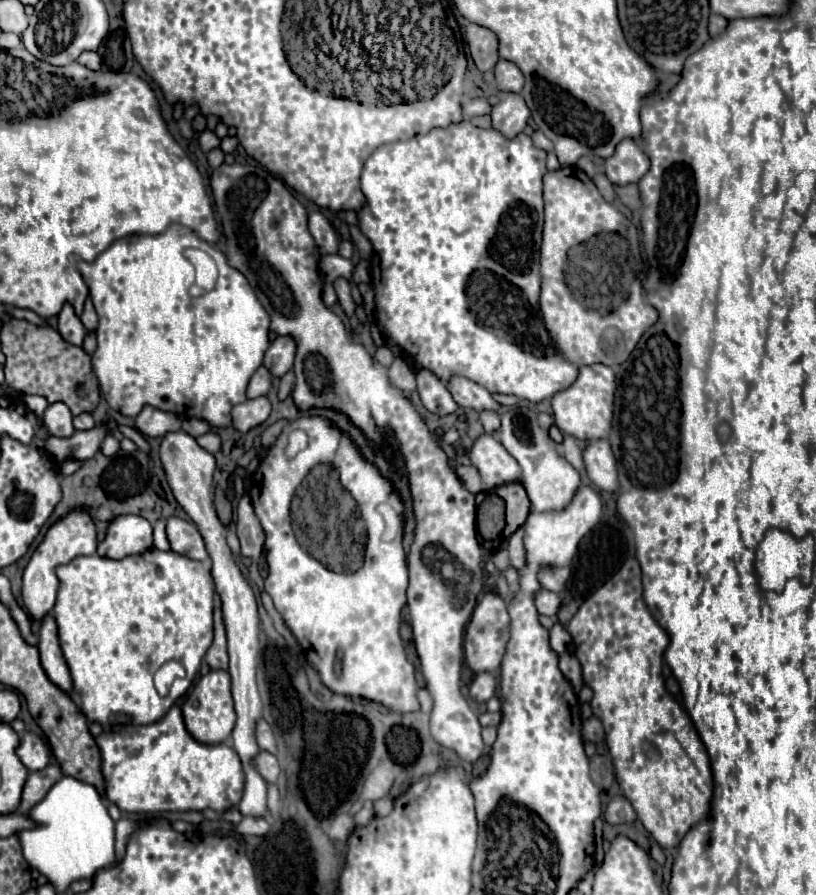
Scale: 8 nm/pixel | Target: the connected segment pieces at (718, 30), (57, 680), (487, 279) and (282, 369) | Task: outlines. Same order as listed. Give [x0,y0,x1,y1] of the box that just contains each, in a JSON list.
[[708,13,728,37],[38,615,72,693],[358,121,578,403],[264,335,296,377]]

